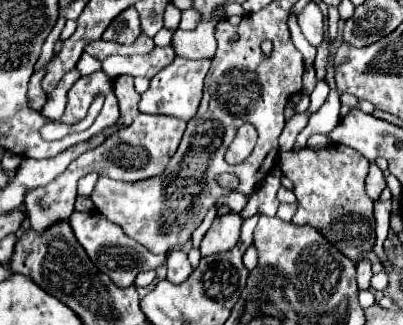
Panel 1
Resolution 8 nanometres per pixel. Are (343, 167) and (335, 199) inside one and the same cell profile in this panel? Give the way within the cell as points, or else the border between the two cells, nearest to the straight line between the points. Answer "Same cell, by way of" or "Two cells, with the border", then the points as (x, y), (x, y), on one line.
Same cell, by way of (342, 183)

